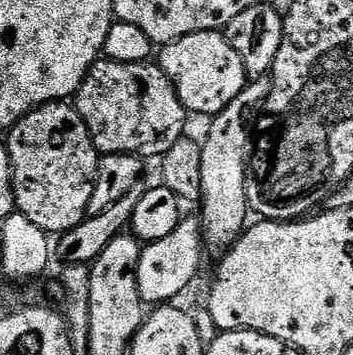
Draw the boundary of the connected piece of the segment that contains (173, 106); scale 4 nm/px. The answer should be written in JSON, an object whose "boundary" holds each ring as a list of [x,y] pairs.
{"boundary":[[[97,60],[76,90],[74,105],[101,155],[135,154],[144,160],[156,160],[186,134],[186,111],[176,86],[151,61],[122,64]]]}

